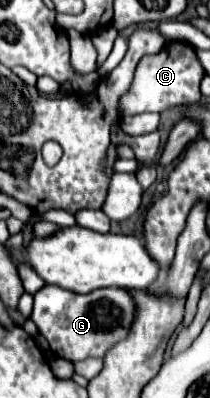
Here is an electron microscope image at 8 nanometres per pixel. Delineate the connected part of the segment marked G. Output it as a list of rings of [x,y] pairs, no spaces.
[[[43,286],[35,294],[31,320],[37,324],[51,350],[69,362],[79,362],[91,356],[103,358],[105,352],[127,336],[135,316],[135,302],[123,288],[99,288],[89,294],[75,294],[57,286]]]

